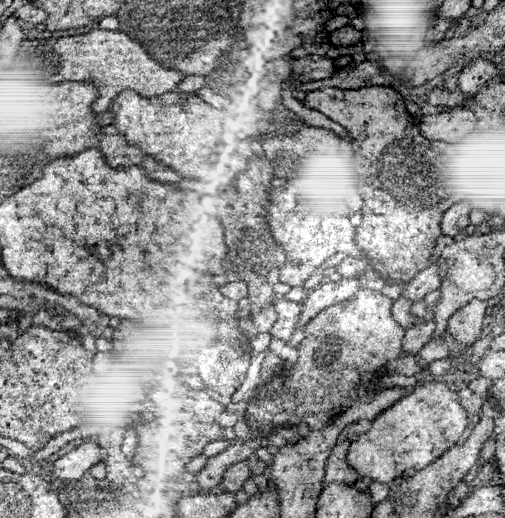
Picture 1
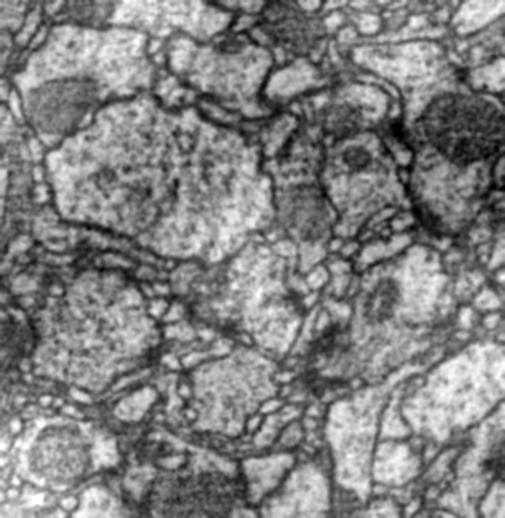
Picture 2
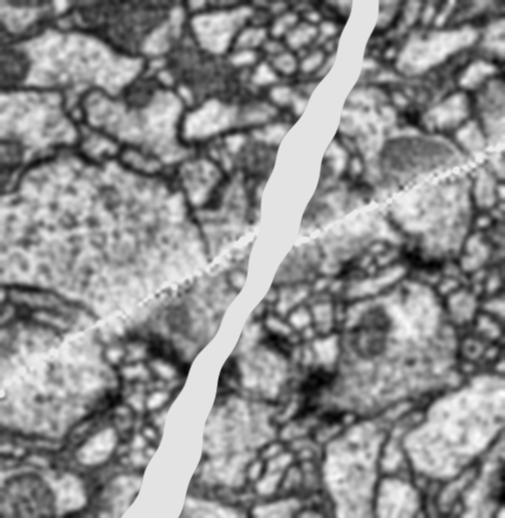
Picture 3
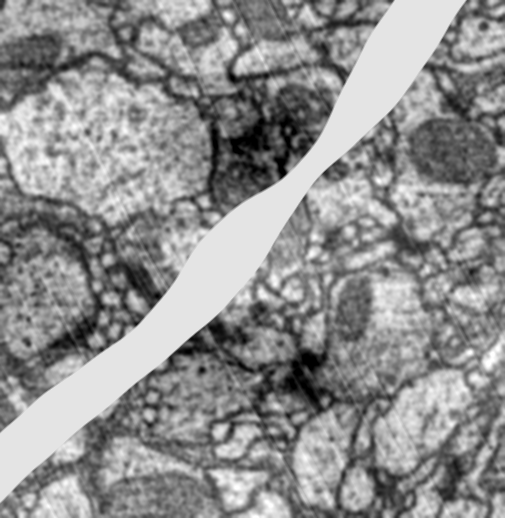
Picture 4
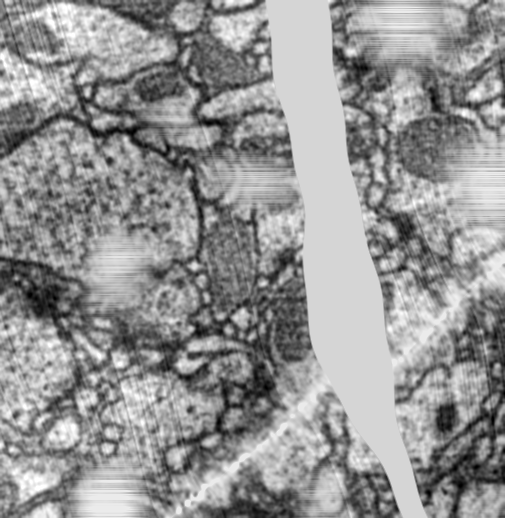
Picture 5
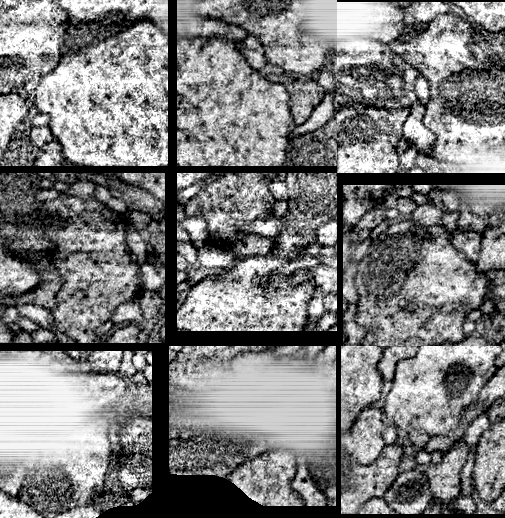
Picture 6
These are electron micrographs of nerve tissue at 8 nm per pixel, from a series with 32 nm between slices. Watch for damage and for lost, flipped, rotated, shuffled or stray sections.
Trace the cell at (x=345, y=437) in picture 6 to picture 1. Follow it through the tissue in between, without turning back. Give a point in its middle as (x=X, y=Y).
(x=342, y=509)

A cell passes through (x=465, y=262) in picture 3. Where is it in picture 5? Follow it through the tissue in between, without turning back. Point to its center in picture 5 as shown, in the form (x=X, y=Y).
(x=466, y=245)

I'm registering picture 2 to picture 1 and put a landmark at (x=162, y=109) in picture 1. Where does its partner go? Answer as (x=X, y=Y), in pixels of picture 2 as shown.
(x=211, y=51)

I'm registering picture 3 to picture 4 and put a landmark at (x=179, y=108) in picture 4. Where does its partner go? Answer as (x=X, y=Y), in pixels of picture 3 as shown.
(x=147, y=181)

